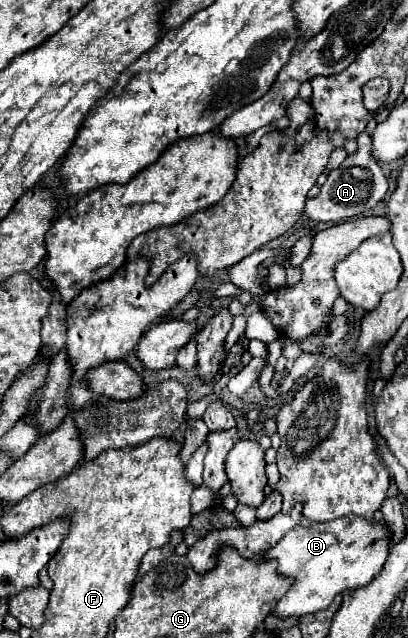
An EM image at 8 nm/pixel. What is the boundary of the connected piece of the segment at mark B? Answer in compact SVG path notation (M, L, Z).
M341 517L329 523L301 525L289 531L275 547L265 551L265 559L277 561L277 573L293 579L289 591L277 601L273 617L303 617L323 611L335 595L367 585L383 567L389 549L389 529L385 523L367 521L361 517Z

